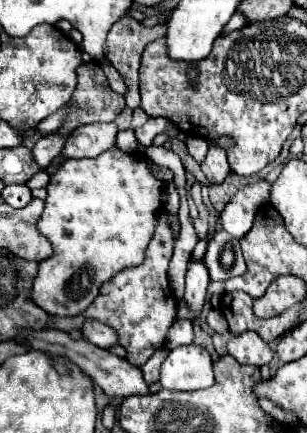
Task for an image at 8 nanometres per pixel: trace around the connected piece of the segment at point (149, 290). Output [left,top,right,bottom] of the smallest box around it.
[53,211,177,365]

